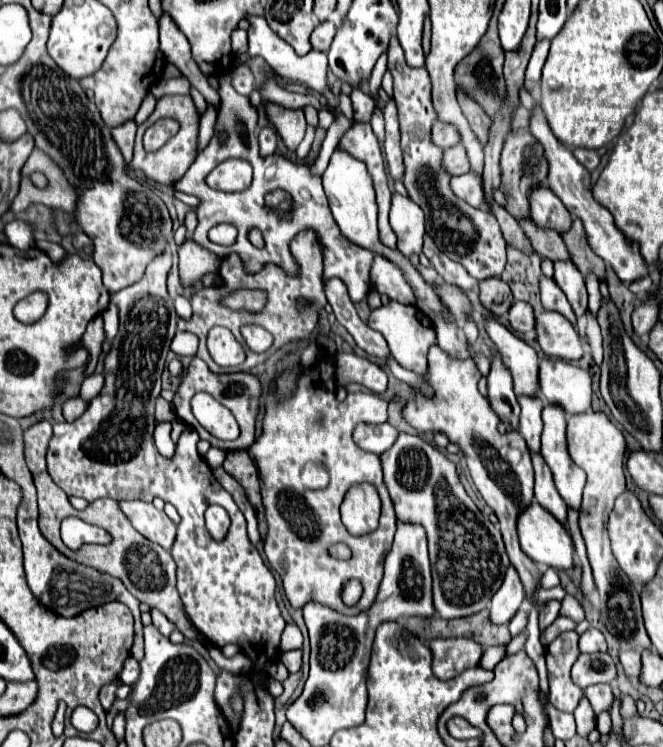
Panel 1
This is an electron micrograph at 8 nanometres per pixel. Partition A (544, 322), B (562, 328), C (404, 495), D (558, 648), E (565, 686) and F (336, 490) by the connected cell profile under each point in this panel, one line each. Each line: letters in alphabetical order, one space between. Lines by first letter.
A B
C
D E
F

